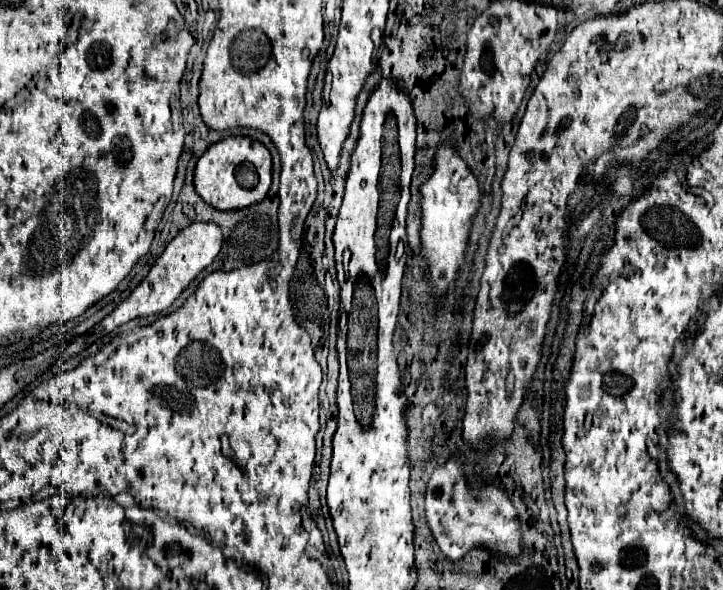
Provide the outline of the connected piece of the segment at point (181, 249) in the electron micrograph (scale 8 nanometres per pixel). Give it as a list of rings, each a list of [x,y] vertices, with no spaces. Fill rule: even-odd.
[[[192,222],[190,226],[182,228],[172,238],[172,242],[166,246],[166,250],[160,254],[160,258],[150,268],[150,272],[146,274],[146,278],[134,288],[134,292],[110,316],[106,316],[102,320],[102,324],[106,324],[110,328],[110,332],[112,332],[114,328],[130,322],[132,318],[150,316],[150,314],[156,314],[156,312],[166,310],[182,294],[182,290],[206,266],[210,266],[214,262],[214,258],[218,256],[220,248],[222,248],[222,230],[214,222]]]

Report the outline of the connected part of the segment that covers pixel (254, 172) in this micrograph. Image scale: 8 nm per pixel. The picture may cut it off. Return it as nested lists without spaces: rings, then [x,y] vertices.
[[[232,136],[212,144],[196,164],[196,192],[218,210],[240,210],[266,198],[272,184],[272,156],[268,148],[248,136]]]

